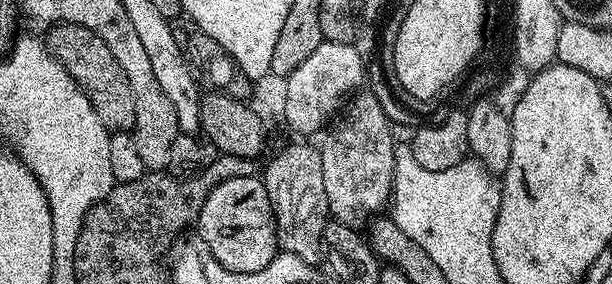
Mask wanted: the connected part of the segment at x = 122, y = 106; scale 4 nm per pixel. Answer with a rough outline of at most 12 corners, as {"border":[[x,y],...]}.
{"border":[[54,25],[49,51],[111,132],[135,126],[133,89],[95,32]]}

